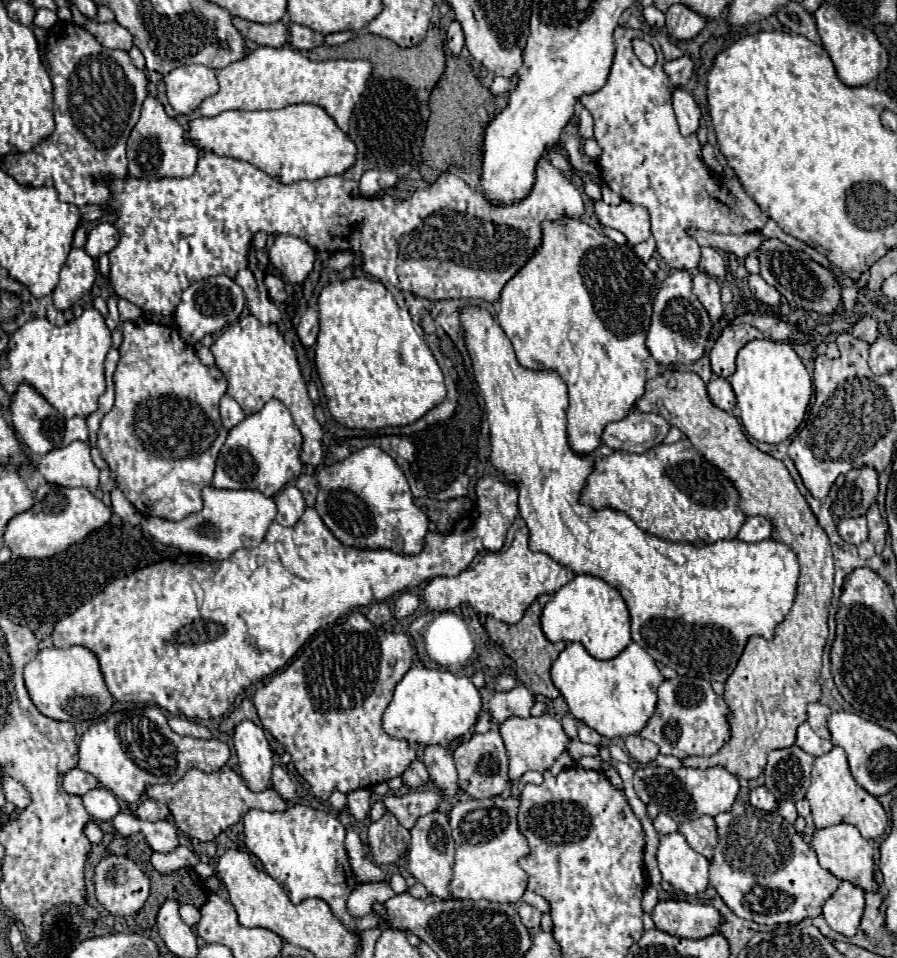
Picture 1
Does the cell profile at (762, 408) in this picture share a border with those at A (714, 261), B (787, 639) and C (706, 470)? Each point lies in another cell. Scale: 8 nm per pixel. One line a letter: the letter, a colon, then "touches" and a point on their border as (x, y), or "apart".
A: apart
B: touches (741, 424)
C: apart

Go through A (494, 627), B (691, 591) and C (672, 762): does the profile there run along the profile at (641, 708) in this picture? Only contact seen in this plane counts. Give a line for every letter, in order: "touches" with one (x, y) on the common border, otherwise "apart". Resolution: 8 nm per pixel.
A: touches (550, 675)
B: touches (645, 650)
C: apart

